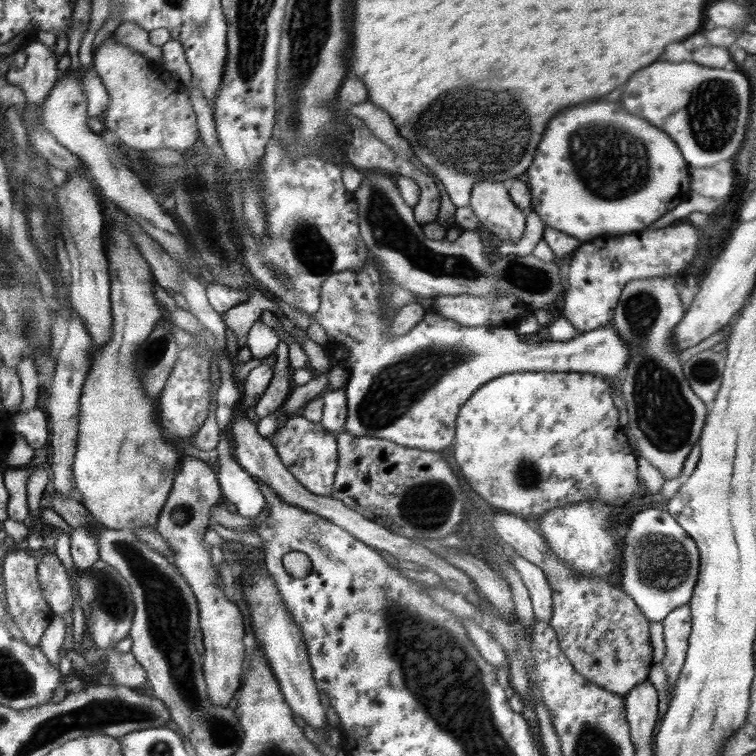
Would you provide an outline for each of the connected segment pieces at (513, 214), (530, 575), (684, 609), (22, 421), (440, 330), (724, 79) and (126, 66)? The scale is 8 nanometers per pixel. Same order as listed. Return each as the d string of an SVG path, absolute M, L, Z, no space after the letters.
M476 181L472 185L469 204L480 221L479 225L486 226L503 243L517 242L522 237L527 216L512 202L503 182Z
M516 554L510 555L510 559L528 589L534 616L538 621L549 623L553 612L553 598L552 589L544 571Z
M688 603L666 615L662 620L665 653L662 666L668 676L668 696L674 695L674 684L679 679L680 672L688 650L688 638L691 633L692 615Z
M38 408L12 415L12 428L28 440L30 448L42 448L48 442L49 421L45 411Z
M370 261L366 262L362 266L362 270L344 270L339 273L331 274L331 276L323 283L321 289L320 308L313 314L315 321L320 323L322 328L326 331L328 342L338 344L338 347L346 347L350 356L343 360L344 367L350 369L350 378L348 384L345 386L347 396L347 419L345 424L345 431L353 434L354 436L368 436L370 438L380 438L390 442L395 442L400 446L406 446L408 448L417 448L422 450L442 450L454 444L454 435L456 434L456 417L458 417L458 411L464 405L464 402L474 394L474 391L480 387L480 385L506 373L517 373L526 371L546 371L546 372L577 372L577 373L592 373L599 376L610 376L614 378L620 370L626 369L627 362L629 362L629 349L626 342L618 336L618 332L612 328L608 328L605 325L595 328L594 330L579 332L578 336L570 338L567 341L553 341L540 340L535 344L528 344L526 340L520 336L514 328L504 326L462 326L458 322L448 320L448 318L438 316L435 311L428 310L425 315L418 321L412 330L406 332L405 335L390 336L390 322L386 320L386 313L383 308L387 306L386 294L390 289L387 283L383 283L380 276L380 271L375 268L375 263Z
M654 62L630 76L620 102L630 114L643 118L662 132L670 134L689 168L706 168L716 166L721 160L734 158L742 147L750 118L751 91L752 83L743 69L732 71L706 68L694 62Z
M114 34L106 38L93 52L94 71L100 76L100 80L106 86L106 92L110 101L106 105L106 113L101 121L104 129L115 132L125 149L140 151L158 150L158 148L170 148L180 154L192 153L192 145L201 139L197 118L191 105L186 88L180 80L175 80L162 64L149 61L132 48L118 44Z

